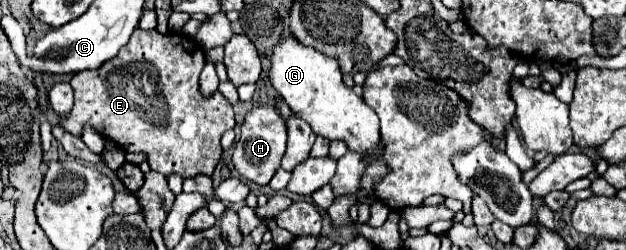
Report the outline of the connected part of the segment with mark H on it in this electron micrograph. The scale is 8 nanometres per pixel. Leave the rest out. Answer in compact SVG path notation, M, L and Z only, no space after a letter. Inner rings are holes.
M258 106L252 108L242 124L242 134L240 140L234 146L232 154L232 164L238 170L238 174L258 186L266 186L274 172L280 168L280 160L286 150L286 122L280 116L280 112L274 106Z

